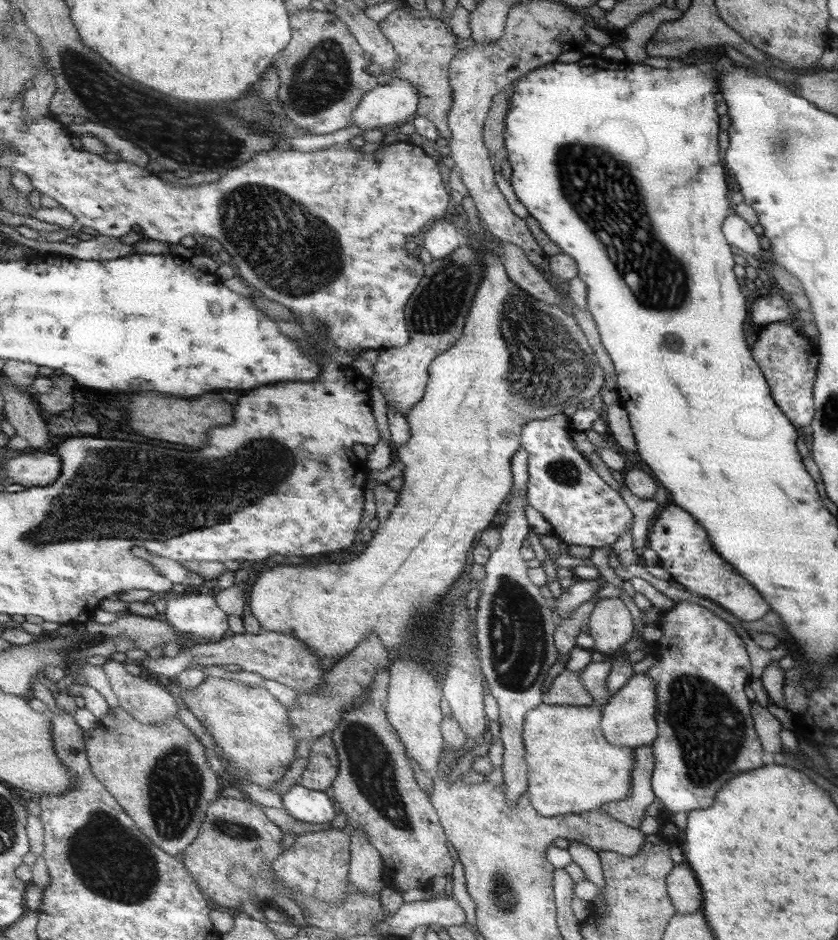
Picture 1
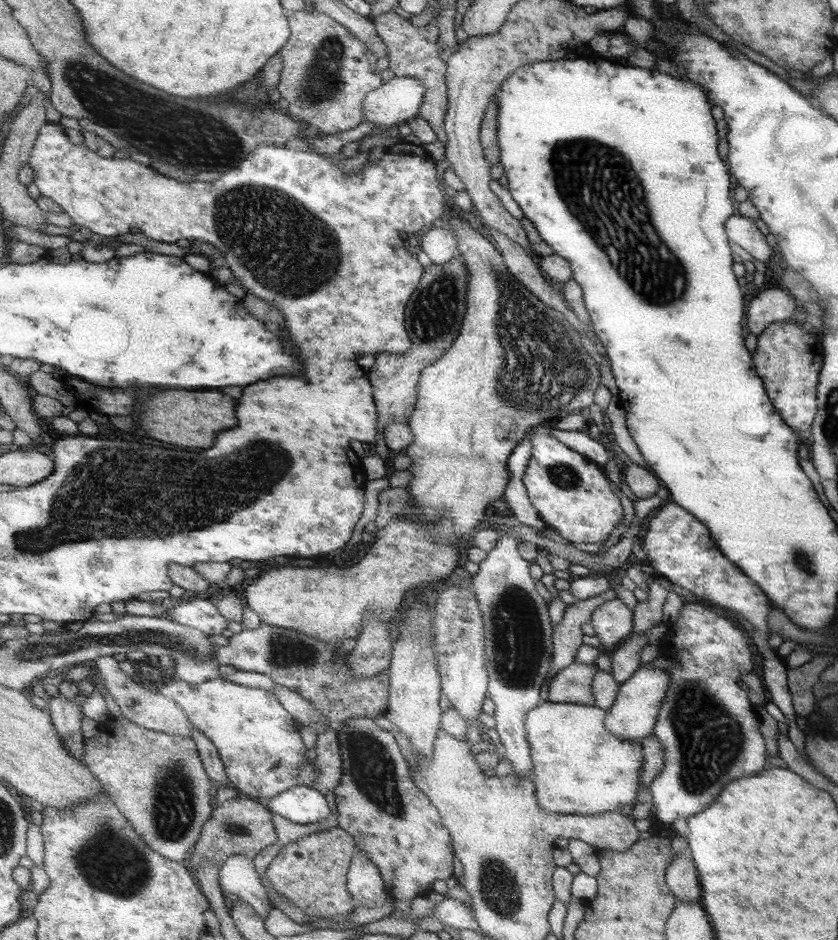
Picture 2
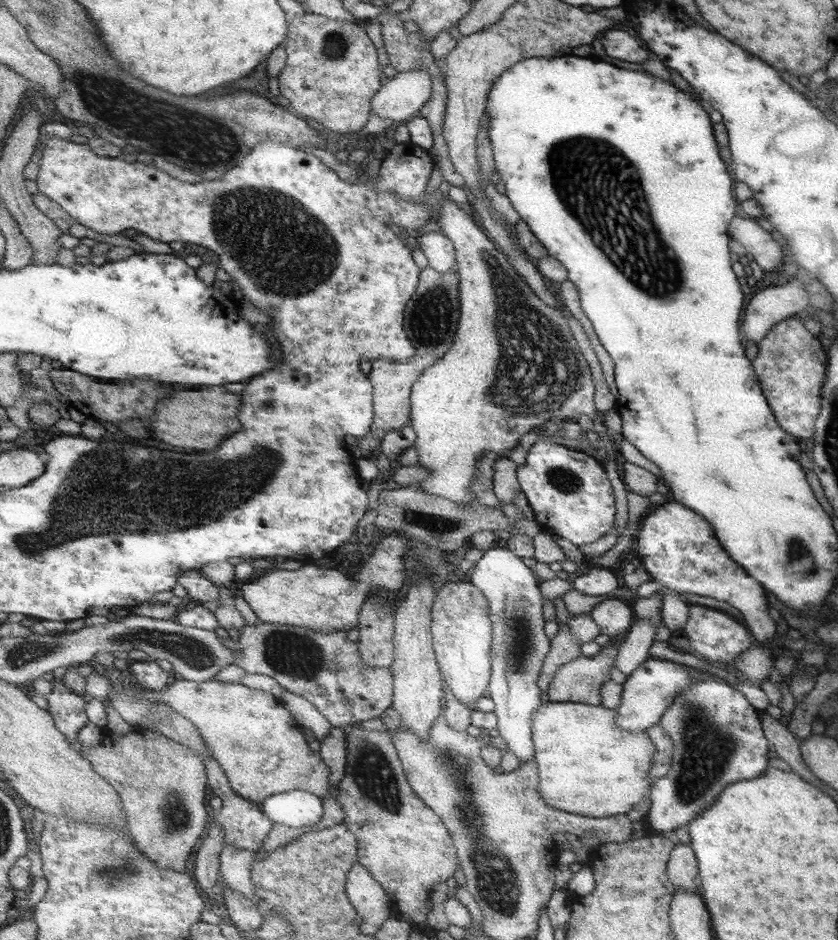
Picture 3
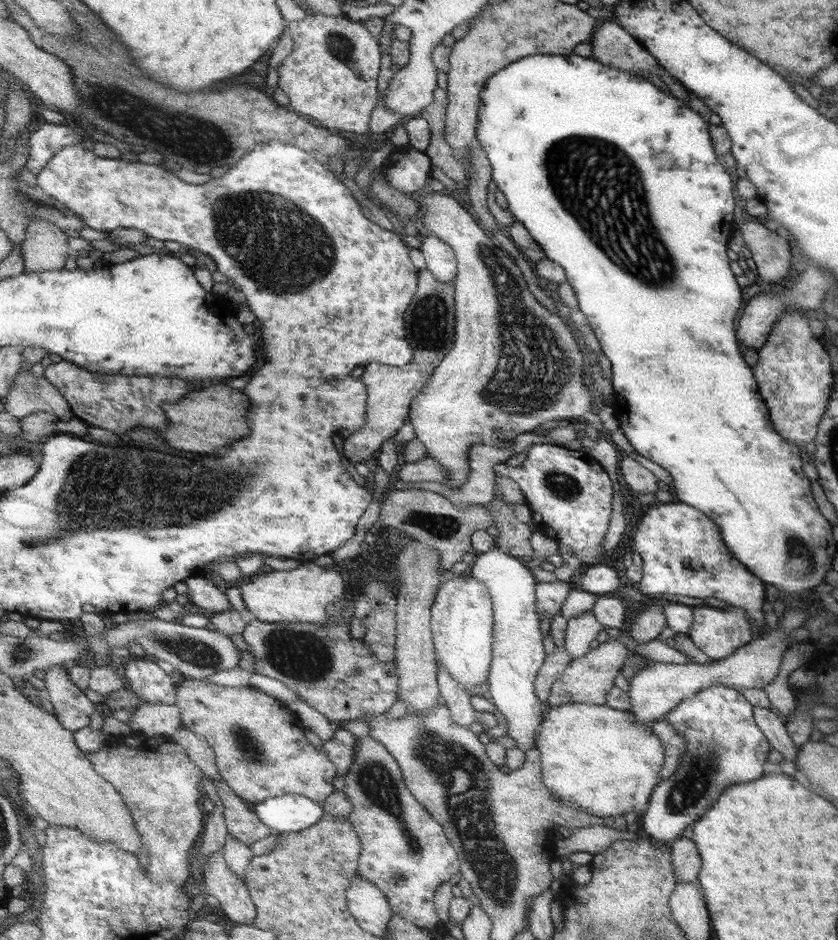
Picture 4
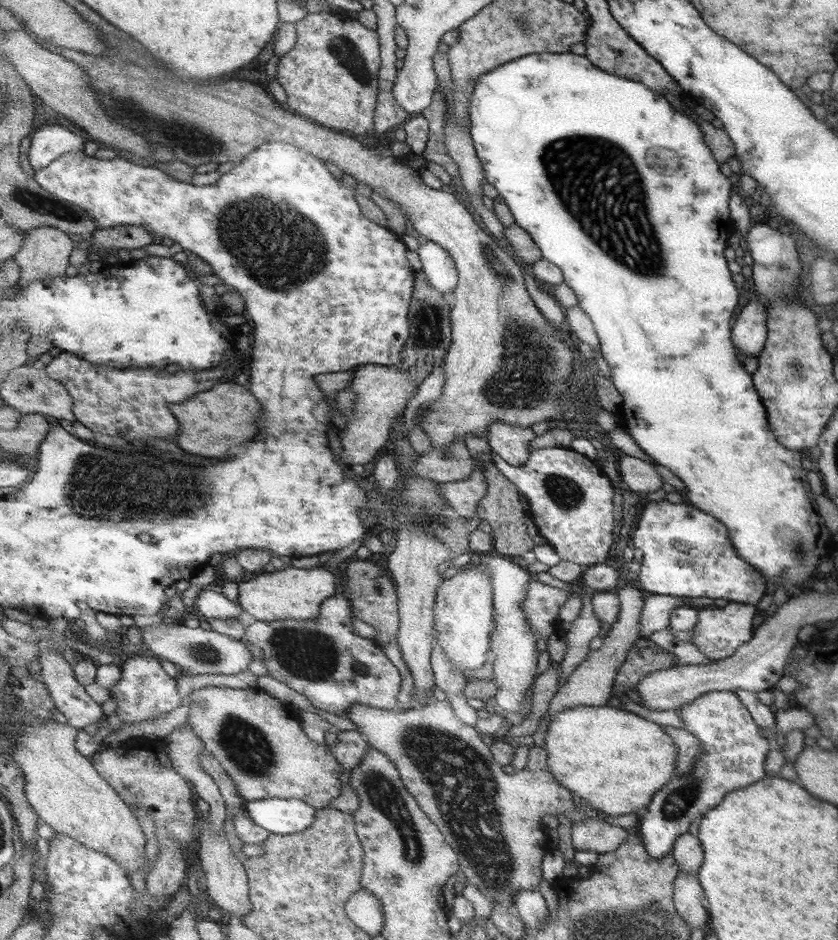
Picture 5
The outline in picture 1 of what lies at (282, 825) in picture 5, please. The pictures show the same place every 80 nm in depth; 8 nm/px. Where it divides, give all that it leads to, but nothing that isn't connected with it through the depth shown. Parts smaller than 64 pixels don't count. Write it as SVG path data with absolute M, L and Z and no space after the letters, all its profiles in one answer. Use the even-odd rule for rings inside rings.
M301 784L293 785L282 795L283 806L293 818L315 826L330 823L337 816L333 802L324 791L310 789Z

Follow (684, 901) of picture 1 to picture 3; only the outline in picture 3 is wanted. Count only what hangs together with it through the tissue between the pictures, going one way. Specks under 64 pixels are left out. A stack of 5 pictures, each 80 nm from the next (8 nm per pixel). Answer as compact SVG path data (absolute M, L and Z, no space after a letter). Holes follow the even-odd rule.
M675 844L668 861L667 874L669 881L672 881L677 889L693 892L693 878L697 876L697 862L690 846Z

